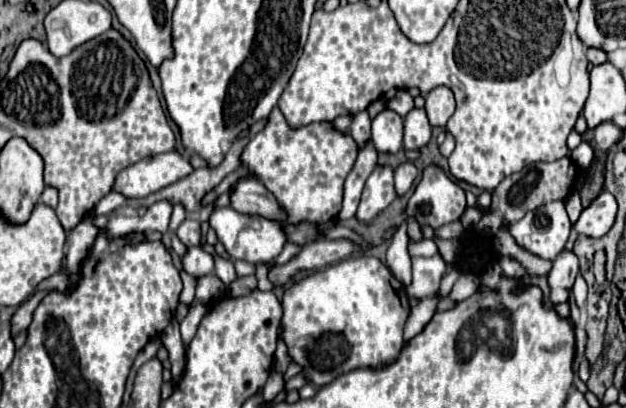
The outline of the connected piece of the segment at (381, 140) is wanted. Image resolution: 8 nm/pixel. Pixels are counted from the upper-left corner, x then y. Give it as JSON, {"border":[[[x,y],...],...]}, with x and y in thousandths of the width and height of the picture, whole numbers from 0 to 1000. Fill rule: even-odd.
{"border":[[[613,265],[594,289],[594,343],[604,373],[633,377],[642,363],[642,284],[623,265]]]}

